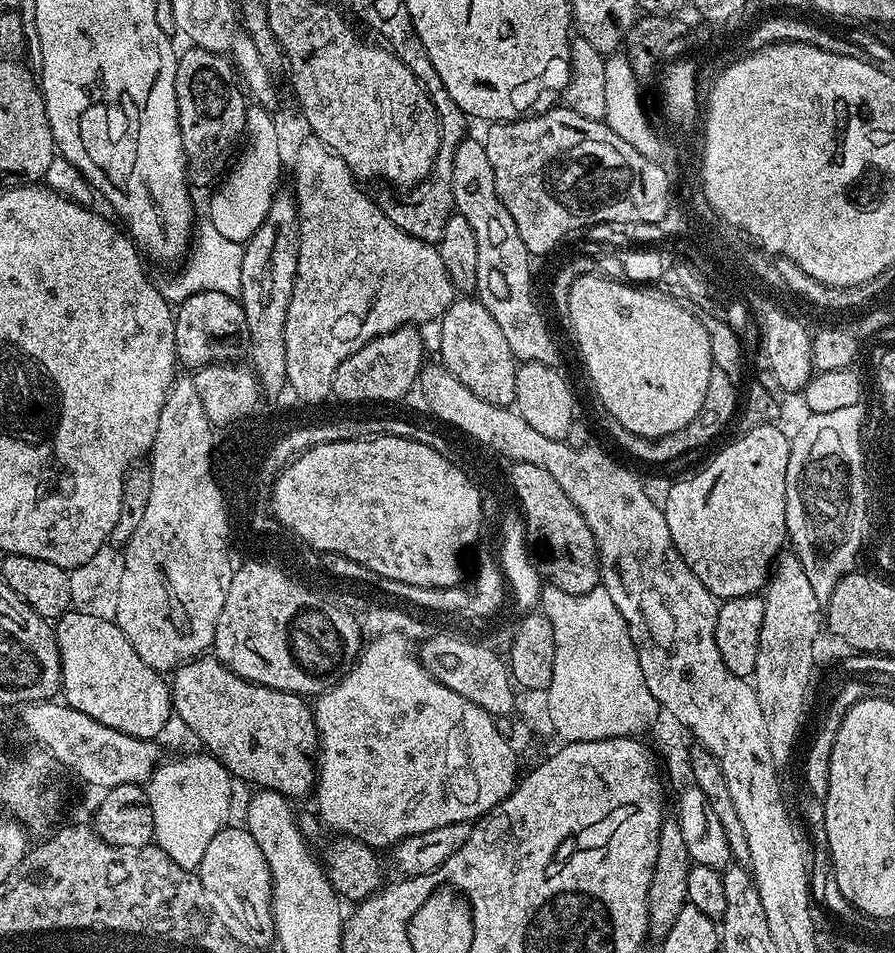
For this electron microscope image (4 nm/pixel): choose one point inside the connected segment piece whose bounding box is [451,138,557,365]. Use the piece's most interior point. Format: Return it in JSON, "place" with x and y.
{"place":[504,286]}

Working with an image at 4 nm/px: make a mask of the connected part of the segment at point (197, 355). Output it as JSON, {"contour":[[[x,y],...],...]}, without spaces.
{"contour":[[[202,291],[190,295],[179,303],[175,311],[175,352],[181,365],[190,366],[195,370],[211,363],[225,363],[236,360],[241,352],[243,355],[246,343],[249,341],[247,320],[241,301],[237,297],[220,294],[217,291]]]}

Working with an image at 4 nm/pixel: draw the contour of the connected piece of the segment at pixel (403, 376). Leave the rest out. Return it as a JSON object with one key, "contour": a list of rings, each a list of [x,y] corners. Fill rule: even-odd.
{"contour":[[[415,327],[396,328],[376,336],[362,349],[347,356],[335,371],[332,396],[342,402],[394,402],[415,387],[424,367],[424,342]]]}

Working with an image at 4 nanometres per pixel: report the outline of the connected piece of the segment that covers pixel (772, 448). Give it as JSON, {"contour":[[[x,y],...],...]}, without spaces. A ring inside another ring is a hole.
{"contour":[[[767,424],[758,426],[754,430],[740,434],[733,444],[728,444],[701,472],[696,472],[693,476],[688,476],[685,480],[680,480],[668,492],[668,497],[662,501],[662,509],[666,518],[666,525],[669,526],[670,538],[673,539],[674,546],[678,554],[690,566],[690,570],[710,590],[713,596],[721,601],[733,600],[736,596],[751,596],[759,593],[767,585],[770,577],[770,569],[774,561],[780,556],[786,544],[788,527],[786,526],[786,462],[788,461],[788,445],[790,443],[789,433],[783,432],[783,427]]]}

